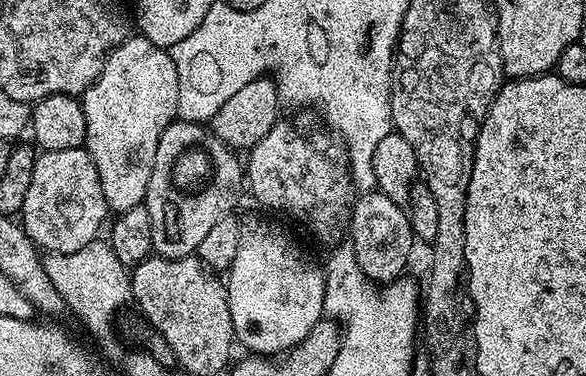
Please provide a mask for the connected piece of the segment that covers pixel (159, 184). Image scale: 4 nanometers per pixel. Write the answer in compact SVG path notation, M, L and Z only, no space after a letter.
M177 118L166 126L162 138L158 140L158 154L154 154L154 170L150 174L150 186L143 202L150 214L152 251L155 255L176 260L193 255L214 222L233 211L240 188L242 192L242 164L236 161L236 156L237 153L227 148L214 135L211 127L203 123Z

